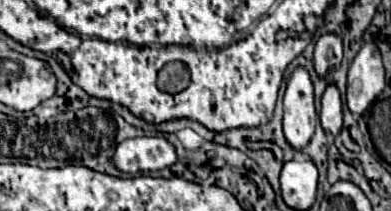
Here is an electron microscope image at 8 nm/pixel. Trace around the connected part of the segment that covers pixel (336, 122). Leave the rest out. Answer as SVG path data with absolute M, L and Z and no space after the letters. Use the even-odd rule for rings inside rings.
M330 85L322 95L320 121L326 135L330 137L336 137L342 131L342 103L340 103L340 93L334 85Z

